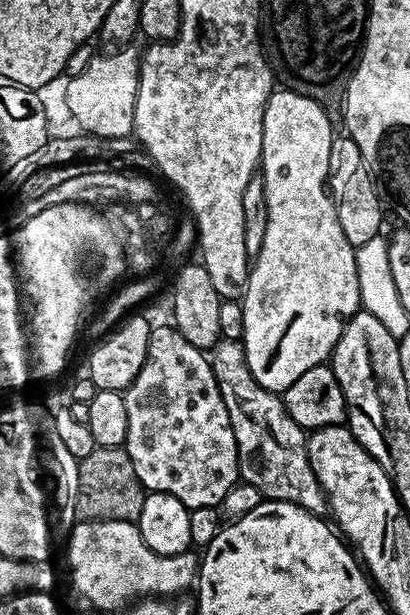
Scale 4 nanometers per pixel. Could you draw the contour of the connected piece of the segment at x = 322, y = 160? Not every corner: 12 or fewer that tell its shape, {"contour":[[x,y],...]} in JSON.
{"contour":[[272,89],[267,223],[243,291],[253,380],[282,395],[361,309],[329,189],[332,119]]}

